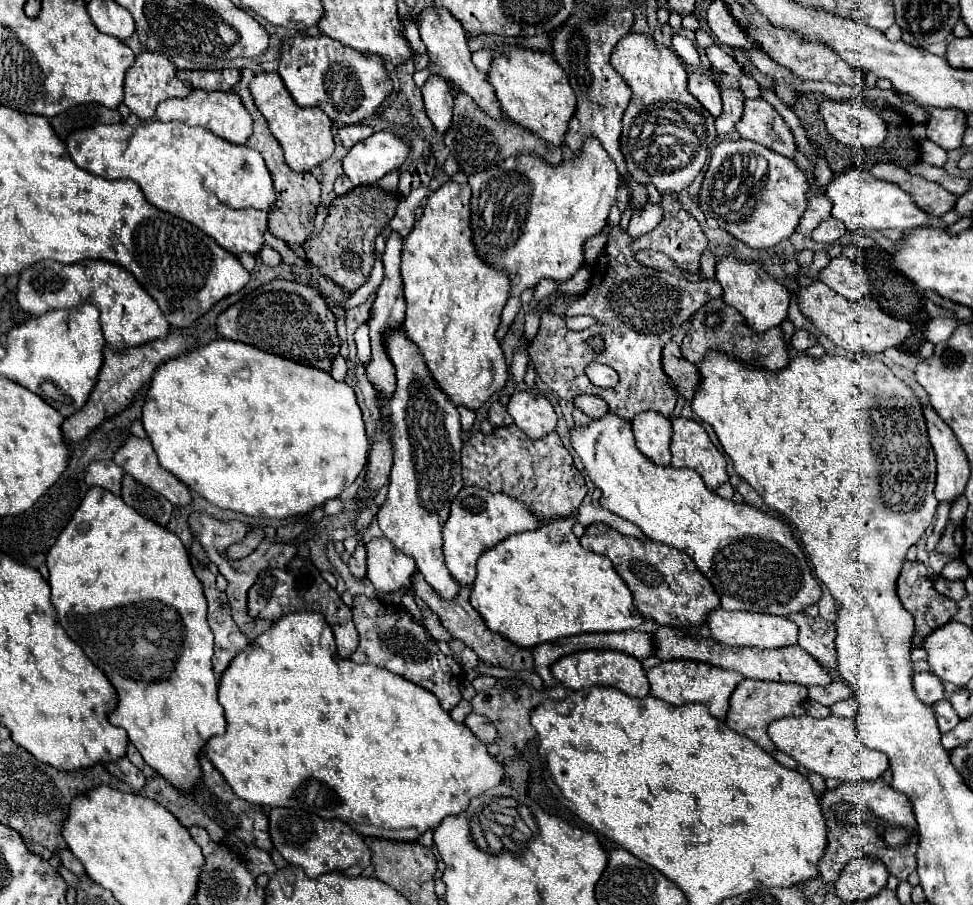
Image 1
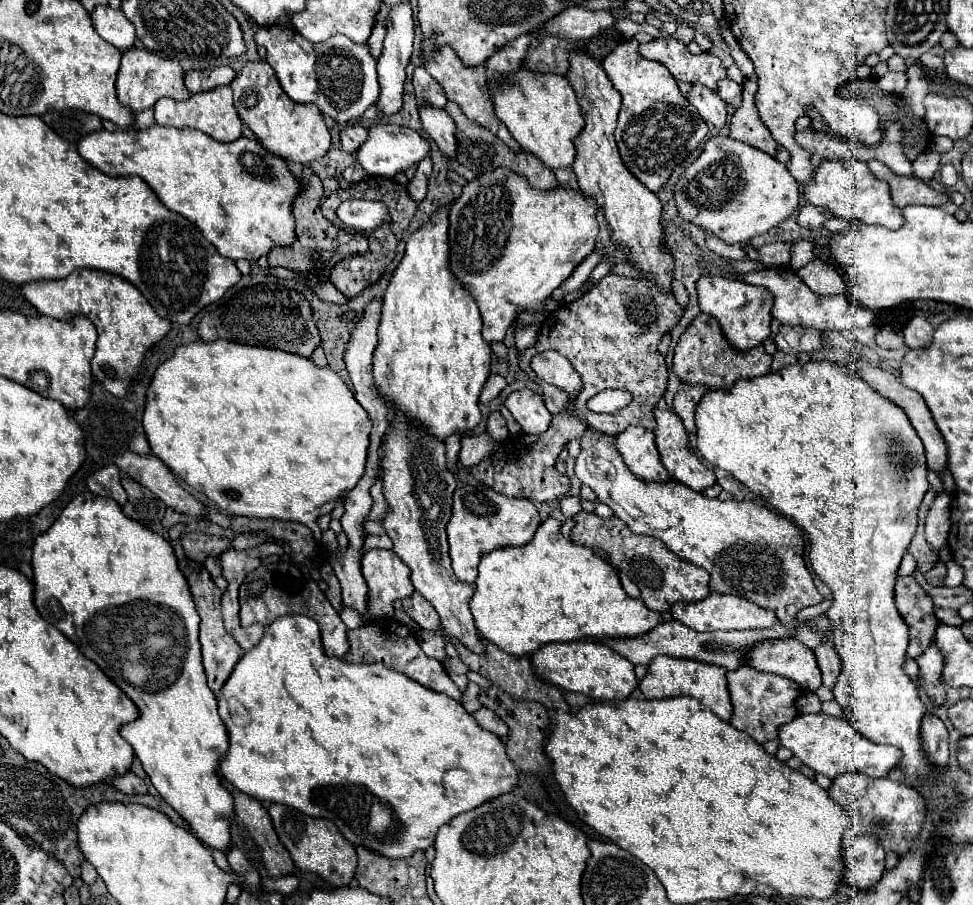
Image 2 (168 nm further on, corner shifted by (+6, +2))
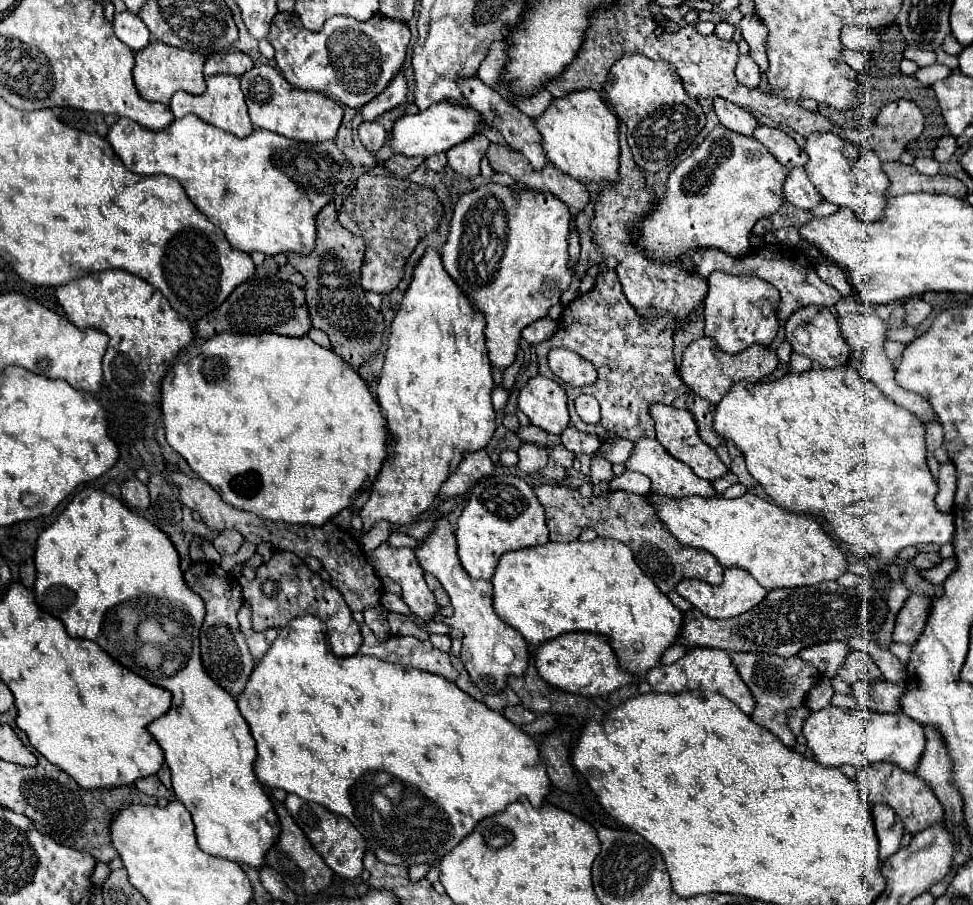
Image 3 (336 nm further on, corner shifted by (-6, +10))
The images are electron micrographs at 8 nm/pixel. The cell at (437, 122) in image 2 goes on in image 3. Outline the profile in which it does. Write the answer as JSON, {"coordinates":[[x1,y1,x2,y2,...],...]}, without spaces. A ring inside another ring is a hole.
{"coordinates":[[477,135,475,139,449,149,447,153,449,167,465,179,475,179,479,175,479,163,487,147,489,147,489,139,485,135]]}

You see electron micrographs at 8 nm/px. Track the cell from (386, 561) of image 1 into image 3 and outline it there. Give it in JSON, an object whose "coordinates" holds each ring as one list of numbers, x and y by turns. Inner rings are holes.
{"coordinates":[[383,543,375,551,367,553,367,561,373,565,379,577,391,577,401,585,401,597,417,617,431,621,435,615,439,615,439,605,435,603,435,597,423,579,421,565,413,549,395,549]]}

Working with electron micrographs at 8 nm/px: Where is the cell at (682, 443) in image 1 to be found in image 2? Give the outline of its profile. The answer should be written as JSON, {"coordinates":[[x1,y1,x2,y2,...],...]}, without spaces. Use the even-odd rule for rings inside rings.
{"coordinates":[[655,409,655,419,657,419,657,427,655,427,655,443,657,443,657,449,661,453,661,461,663,465,667,467,669,475,677,481,683,481,685,485,691,485,691,489,695,491,705,491,707,487,715,485,717,483,717,477,713,473,713,469,705,467,699,459,699,455,691,449,691,443,689,443,689,433,681,421,681,417,673,411,661,411,661,409]]}

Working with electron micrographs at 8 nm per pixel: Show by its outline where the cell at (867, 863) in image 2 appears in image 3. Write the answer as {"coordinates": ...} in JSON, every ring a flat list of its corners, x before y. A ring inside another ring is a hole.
{"coordinates":[[875,805,873,807,873,819,877,827,877,837,879,837,879,853,881,861,891,857,893,853,899,851,899,843,903,837,903,823,897,817,897,813,889,805]]}

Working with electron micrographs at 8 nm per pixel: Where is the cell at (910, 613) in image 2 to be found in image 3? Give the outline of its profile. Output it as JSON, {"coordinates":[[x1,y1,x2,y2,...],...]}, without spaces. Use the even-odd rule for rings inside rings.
{"coordinates":[[911,593,901,611,897,613,895,629,893,629,893,641,895,643,907,643,913,645,917,637,921,635,925,627,925,617,929,613,931,599,925,599,921,595]]}

